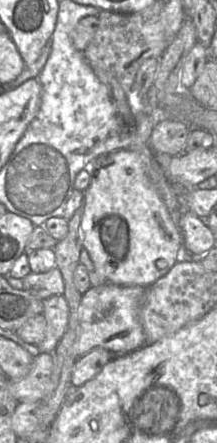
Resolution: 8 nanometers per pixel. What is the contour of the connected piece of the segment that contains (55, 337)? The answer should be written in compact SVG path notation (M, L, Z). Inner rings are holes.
M53 295L45 299L43 313L47 321L46 336L37 346L41 352L54 354L68 327L69 306L64 295Z

